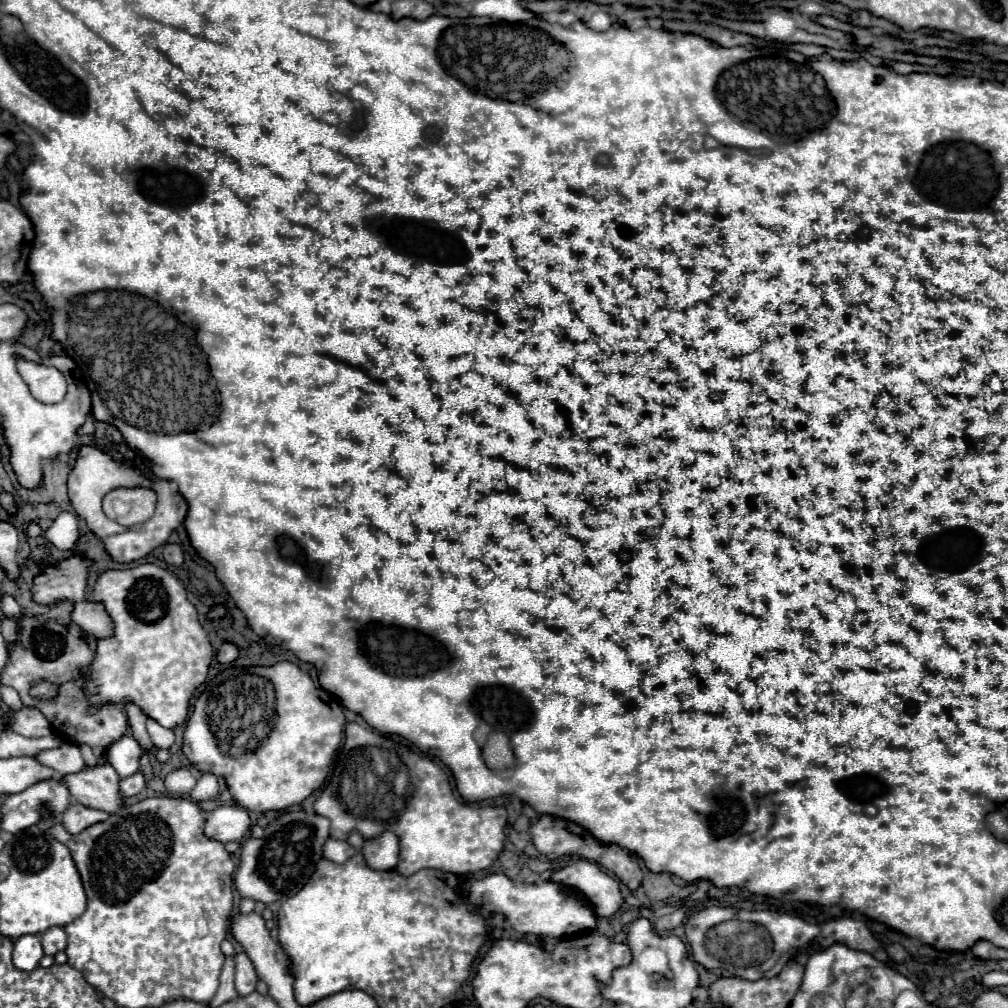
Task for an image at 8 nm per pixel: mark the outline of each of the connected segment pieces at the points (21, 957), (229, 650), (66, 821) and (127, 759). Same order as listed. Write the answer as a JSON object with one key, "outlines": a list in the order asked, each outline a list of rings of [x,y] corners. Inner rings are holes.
{"outlines":[[[[28,934],[28,936],[20,936],[14,942],[14,966],[18,970],[30,972],[30,970],[38,968],[38,962],[42,956],[44,956],[44,952],[42,952],[42,944],[40,944],[38,936]]],[[[224,644],[220,650],[218,650],[218,662],[222,664],[228,664],[228,662],[234,662],[238,656],[238,648],[234,644]]],[[[72,804],[70,808],[66,808],[66,812],[62,814],[60,822],[62,826],[70,832],[70,834],[80,834],[82,830],[86,830],[92,824],[104,822],[108,818],[106,812],[94,810],[94,808],[84,808],[80,804]]],[[[122,736],[116,744],[112,744],[112,748],[108,748],[104,758],[120,778],[128,778],[140,770],[140,754],[140,744],[136,744],[130,736]]]]}

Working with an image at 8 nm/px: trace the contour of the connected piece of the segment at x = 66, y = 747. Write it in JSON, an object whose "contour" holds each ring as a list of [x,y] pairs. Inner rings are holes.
{"contour":[[[62,744],[56,750],[42,750],[34,758],[44,766],[54,768],[60,776],[80,772],[80,770],[86,768],[86,764],[84,764],[84,760],[80,756],[80,750],[74,744]]]}

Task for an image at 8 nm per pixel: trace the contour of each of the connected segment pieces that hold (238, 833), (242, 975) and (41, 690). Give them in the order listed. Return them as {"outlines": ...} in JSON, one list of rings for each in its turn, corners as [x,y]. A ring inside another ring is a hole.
{"outlines":[[[[218,806],[204,824],[204,836],[218,842],[238,842],[250,830],[248,810],[240,806]]],[[[240,952],[234,956],[236,958],[236,980],[234,980],[234,986],[238,990],[238,996],[248,996],[256,990],[256,984],[258,984],[258,974],[256,974],[256,968],[254,964],[250,962],[250,958]]],[[[36,680],[30,688],[30,696],[32,698],[40,698],[40,700],[54,700],[58,694],[58,684],[50,682],[50,680]]]]}

